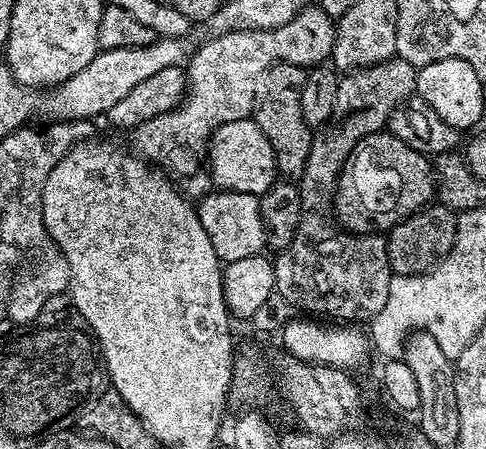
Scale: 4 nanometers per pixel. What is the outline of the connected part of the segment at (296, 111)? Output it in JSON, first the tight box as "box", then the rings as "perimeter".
{"box":[254,63,314,177],"perimeter":[[[297,63],[274,64],[263,77],[262,94],[254,112],[258,129],[266,133],[266,141],[270,141],[270,149],[274,149],[276,170],[284,177],[299,177],[303,173],[312,144],[314,131],[306,125],[306,117],[302,117],[300,100],[305,74],[305,68],[299,67]]]}

